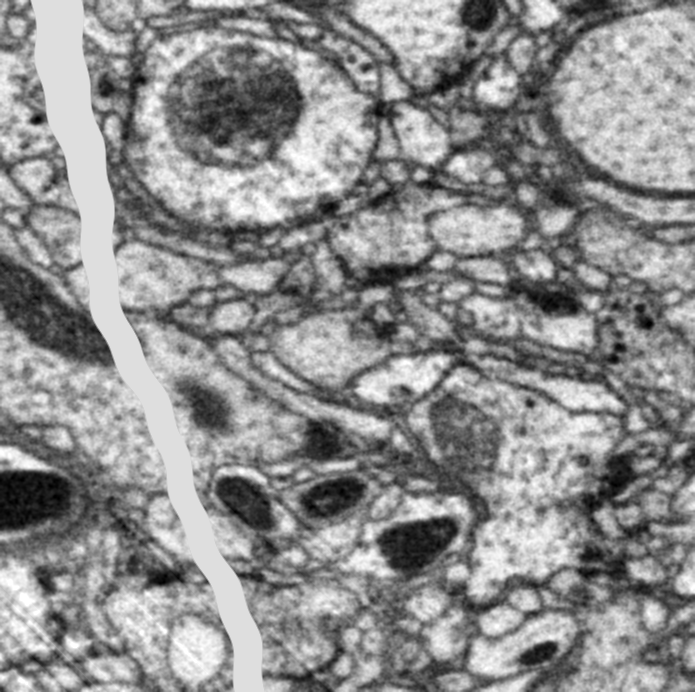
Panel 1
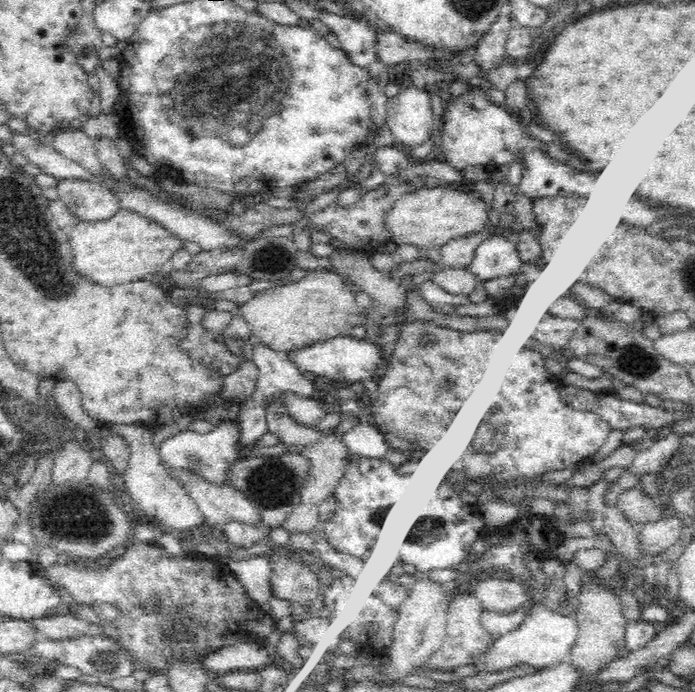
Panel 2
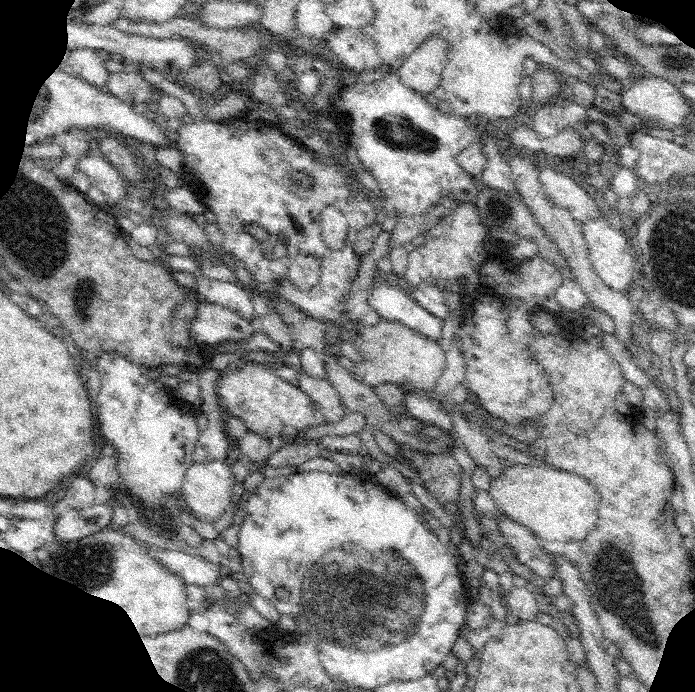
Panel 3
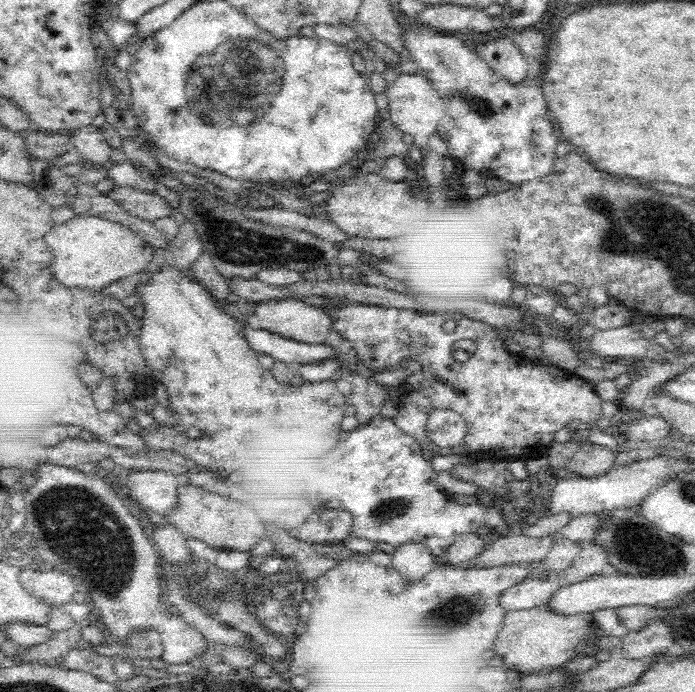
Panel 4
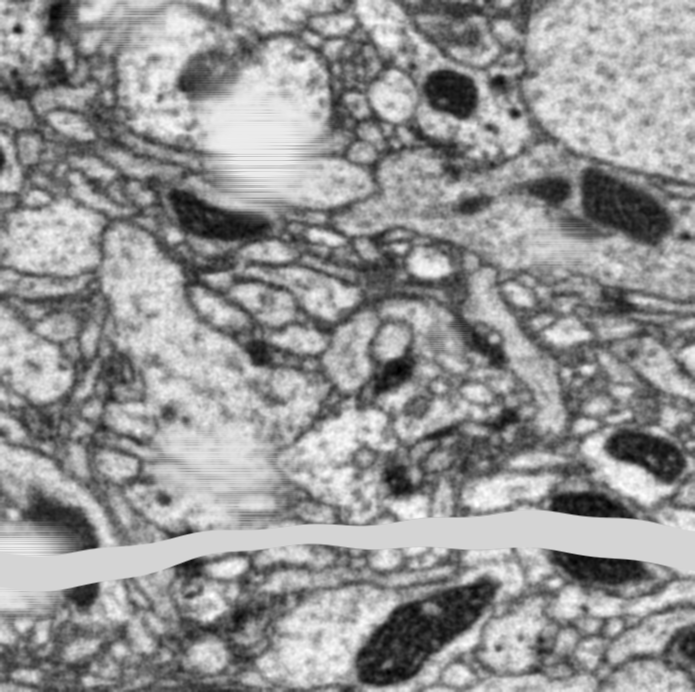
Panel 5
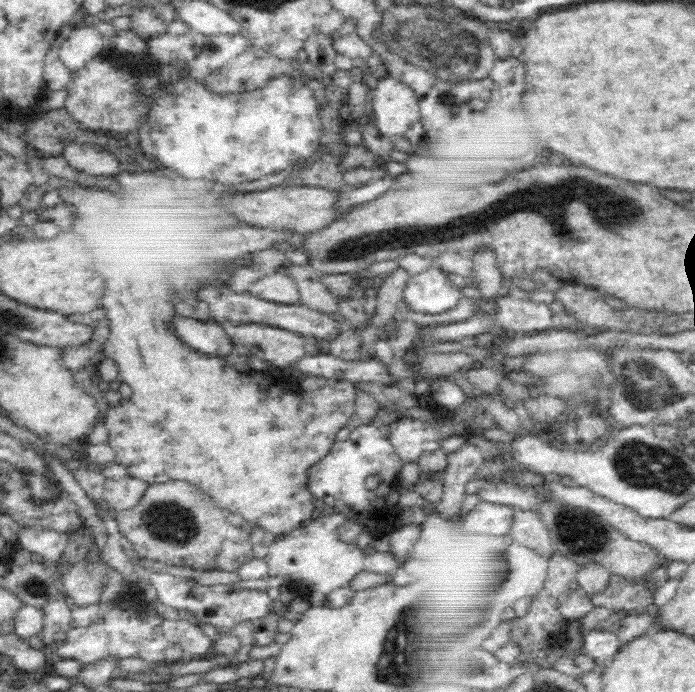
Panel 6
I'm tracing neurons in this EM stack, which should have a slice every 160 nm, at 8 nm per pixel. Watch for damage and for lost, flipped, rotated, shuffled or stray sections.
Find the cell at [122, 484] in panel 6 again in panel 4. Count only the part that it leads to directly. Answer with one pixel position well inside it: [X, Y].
[157, 491]

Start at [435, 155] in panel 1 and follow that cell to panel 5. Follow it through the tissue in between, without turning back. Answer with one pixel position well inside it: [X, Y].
[393, 97]

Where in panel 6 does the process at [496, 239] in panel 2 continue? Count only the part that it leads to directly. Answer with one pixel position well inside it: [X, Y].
[431, 292]

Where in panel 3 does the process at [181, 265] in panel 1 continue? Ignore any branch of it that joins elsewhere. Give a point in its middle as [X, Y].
[556, 505]

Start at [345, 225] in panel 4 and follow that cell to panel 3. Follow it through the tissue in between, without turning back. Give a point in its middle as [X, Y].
[268, 404]

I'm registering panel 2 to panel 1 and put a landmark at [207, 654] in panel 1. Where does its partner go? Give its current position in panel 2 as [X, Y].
[194, 625]

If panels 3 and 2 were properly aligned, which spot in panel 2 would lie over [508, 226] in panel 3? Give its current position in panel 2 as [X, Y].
[256, 472]

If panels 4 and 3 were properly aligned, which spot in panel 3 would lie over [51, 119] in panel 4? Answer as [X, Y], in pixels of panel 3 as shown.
[541, 646]

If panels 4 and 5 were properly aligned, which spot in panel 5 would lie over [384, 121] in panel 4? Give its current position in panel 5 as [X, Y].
[359, 112]

